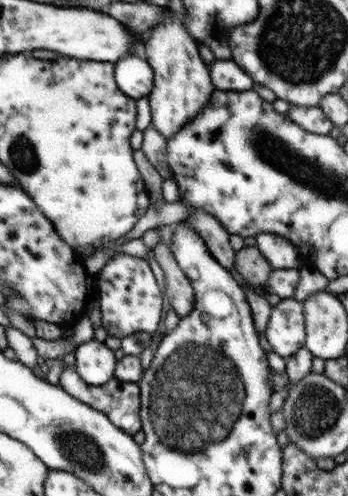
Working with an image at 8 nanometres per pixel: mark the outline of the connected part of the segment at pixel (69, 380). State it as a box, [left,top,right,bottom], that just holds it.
[59,360,143,437]

